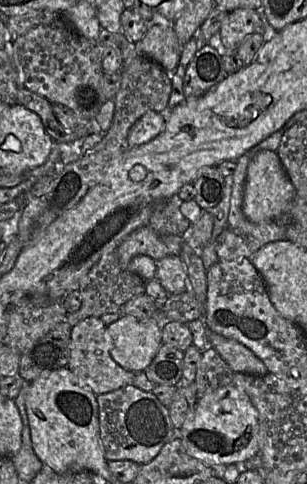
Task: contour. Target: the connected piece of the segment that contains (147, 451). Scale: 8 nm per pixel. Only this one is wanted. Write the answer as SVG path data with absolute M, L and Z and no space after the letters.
M128 384L118 390L97 395L97 403L101 444L108 461L129 460L140 465L146 464L176 435L168 408L152 392Z

